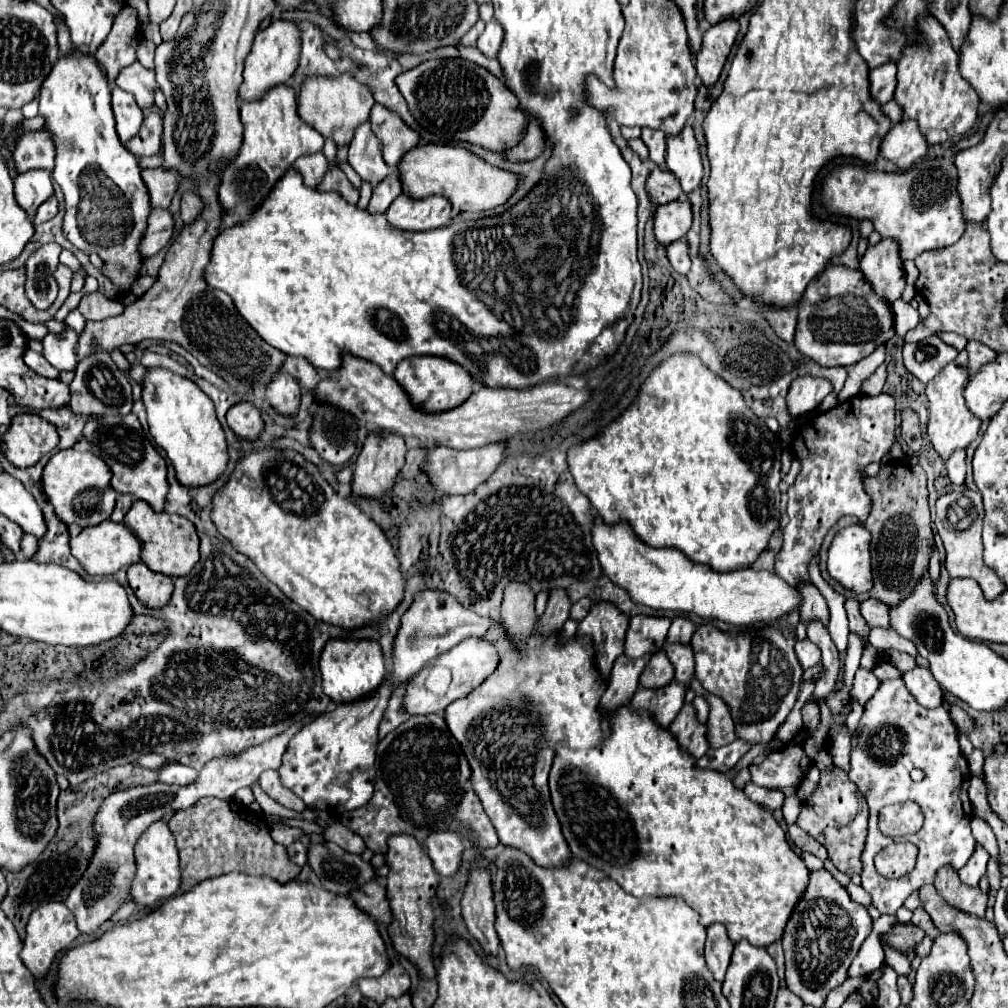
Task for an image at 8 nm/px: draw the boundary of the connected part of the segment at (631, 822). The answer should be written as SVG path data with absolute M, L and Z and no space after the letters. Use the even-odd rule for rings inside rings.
M495 621L481 639L497 649L499 665L475 691L445 709L445 723L465 751L473 789L499 841L525 851L543 867L559 867L571 855L583 859L635 897L681 895L699 913L705 927L723 923L733 943L747 939L751 945L767 947L781 939L789 913L809 883L809 869L789 847L775 817L737 789L727 773L697 767L693 755L677 743L669 729L661 729L645 709L633 711L629 705L621 705L609 719L611 735L603 737L599 701L607 683L599 679L595 655L589 655L591 645L585 637L575 635L561 643L561 631L543 637L535 629L525 649L517 649L503 621ZM581 772L591 777L591 793L587 793Z

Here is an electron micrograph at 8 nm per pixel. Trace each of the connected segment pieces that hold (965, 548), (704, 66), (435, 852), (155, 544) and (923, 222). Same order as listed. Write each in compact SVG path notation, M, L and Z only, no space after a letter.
M967 487L955 489L937 499L937 519L935 527L945 545L947 561L945 567L951 577L971 577L975 579L987 599L995 599L1005 591L1005 583L997 577L993 569L983 563L983 543L981 543L981 525L983 525L983 503L981 493Z
M725 19L713 25L709 31L705 31L703 49L697 53L697 75L701 77L705 87L717 83L737 33L739 33L737 19Z
M435 831L425 839L423 845L433 859L433 867L437 867L439 875L451 877L459 869L463 841L455 831Z
M135 499L131 511L125 517L125 525L141 539L143 551L141 551L141 561L157 573L169 575L169 577L183 577L187 575L195 563L199 561L199 537L193 527L193 523L185 517L179 515L169 515L169 513L155 513L151 511L149 503Z
M937 157L937 159L919 159L911 169L899 173L887 171L867 171L863 165L843 163L831 169L831 173L823 179L821 185L821 203L829 215L847 217L855 221L871 221L873 231L881 235L881 239L893 239L899 243L901 259L915 259L925 249L949 247L961 239L965 231L961 197L957 195L957 167L953 159Z

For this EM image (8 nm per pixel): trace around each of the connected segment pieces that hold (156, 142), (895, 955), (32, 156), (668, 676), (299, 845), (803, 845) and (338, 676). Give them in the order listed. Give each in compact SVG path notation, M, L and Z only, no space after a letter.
M149 111L143 119L143 125L139 133L127 143L127 149L135 157L149 157L155 155L161 149L161 131L163 131L163 121L159 111Z
M882 944L882 946L885 953L886 963L893 967L898 975L908 975L912 971L911 961L907 956L902 955L887 944Z
M47 131L25 133L17 141L17 149L13 151L13 165L17 175L33 169L47 169L53 171L55 147L51 143L51 135Z
M657 651L657 653L653 653L647 667L643 669L639 683L641 683L641 687L649 687L649 689L663 687L665 683L673 681L673 673L675 673L675 669L673 669L671 661L667 659L667 655L663 651Z
M303 835L301 839L297 839L295 843L287 845L287 855L293 863L297 863L299 867L305 865L305 843L309 843L309 835Z
M789 825L789 831L787 831L787 833L789 833L791 841L793 841L799 849L817 855L821 861L827 859L827 851L825 851L825 847L821 847L821 843L817 843L811 835L807 835L807 833L805 833L803 829L799 829L797 825Z
M329 639L323 647L319 667L323 675L323 693L335 703L349 703L369 695L387 675L381 645L375 639Z

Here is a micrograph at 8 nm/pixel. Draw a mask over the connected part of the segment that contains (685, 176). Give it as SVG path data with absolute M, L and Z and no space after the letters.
M693 117L685 123L679 135L667 137L667 155L665 155L667 169L679 177L685 193L697 189L703 177L703 159L691 125Z

